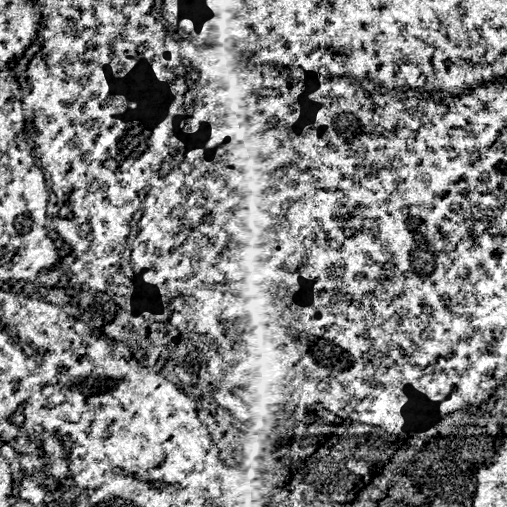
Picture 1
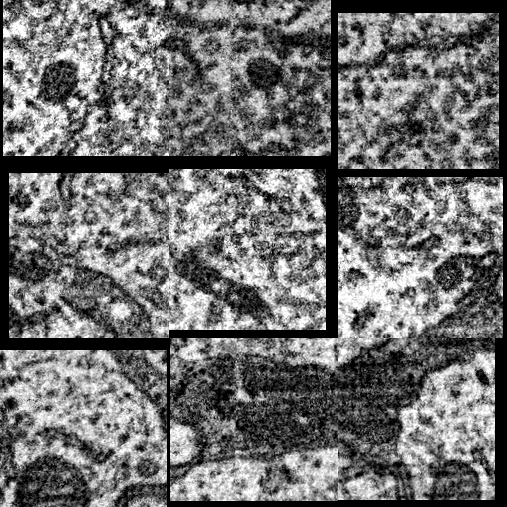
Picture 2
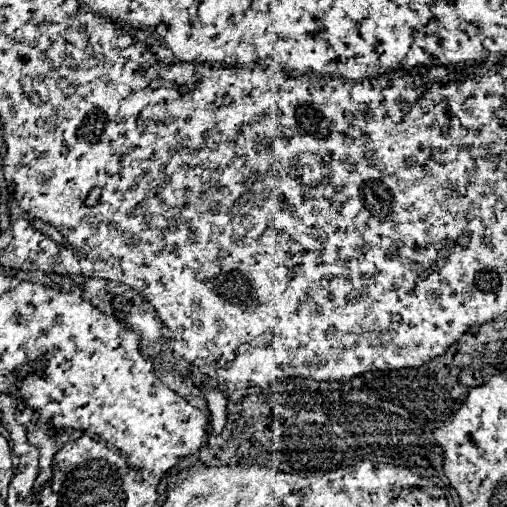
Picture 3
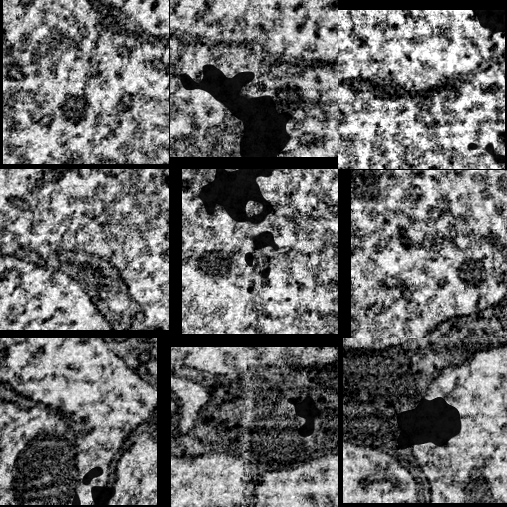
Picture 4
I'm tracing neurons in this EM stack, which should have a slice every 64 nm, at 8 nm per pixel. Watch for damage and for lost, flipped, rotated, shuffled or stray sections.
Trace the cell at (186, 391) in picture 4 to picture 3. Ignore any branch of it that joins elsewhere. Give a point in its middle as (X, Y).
(217, 402)

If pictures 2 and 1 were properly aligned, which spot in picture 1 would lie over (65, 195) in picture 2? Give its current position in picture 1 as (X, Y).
(131, 239)

